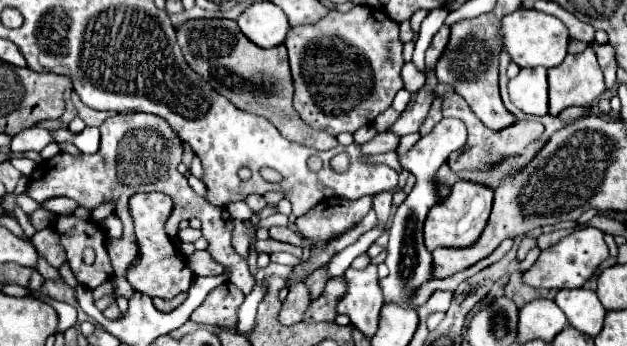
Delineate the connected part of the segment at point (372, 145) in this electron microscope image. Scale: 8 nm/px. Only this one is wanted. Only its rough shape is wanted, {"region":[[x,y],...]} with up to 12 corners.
{"region":[[392,130],[378,132],[362,146],[364,154],[396,150],[400,136]]}

